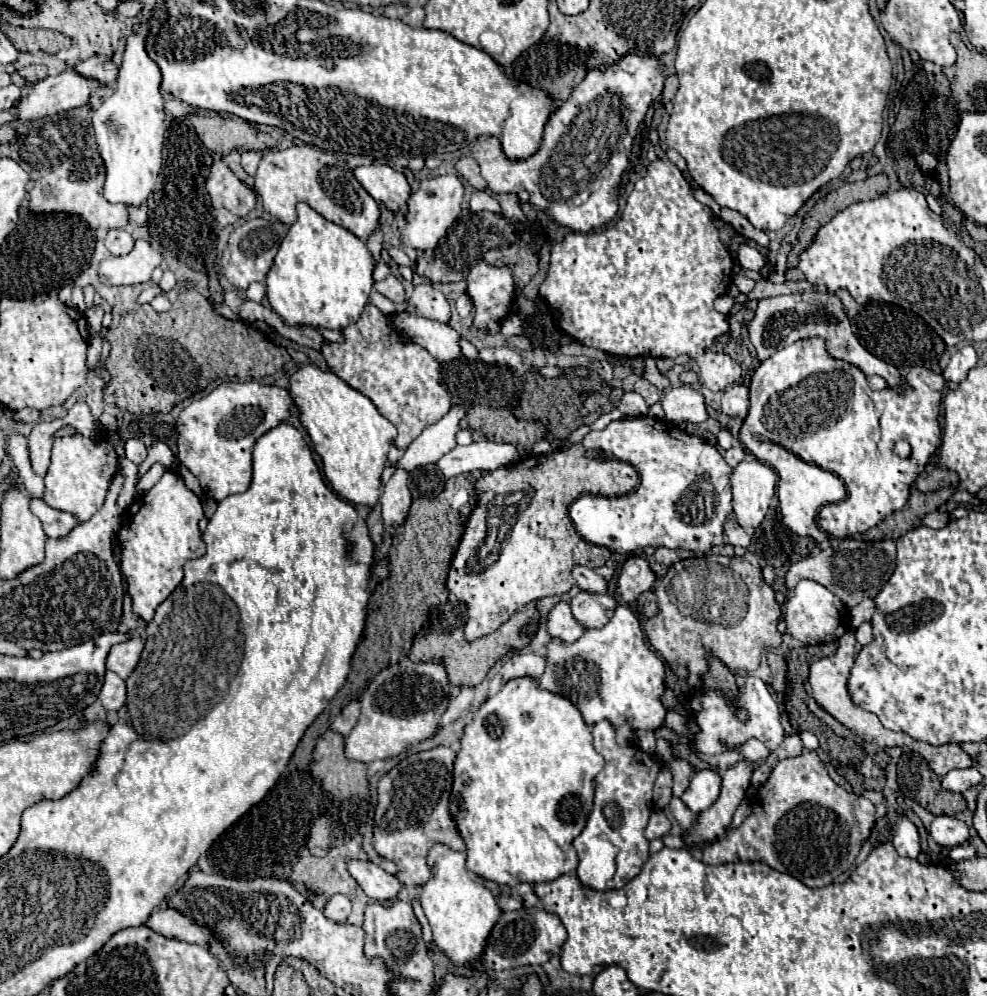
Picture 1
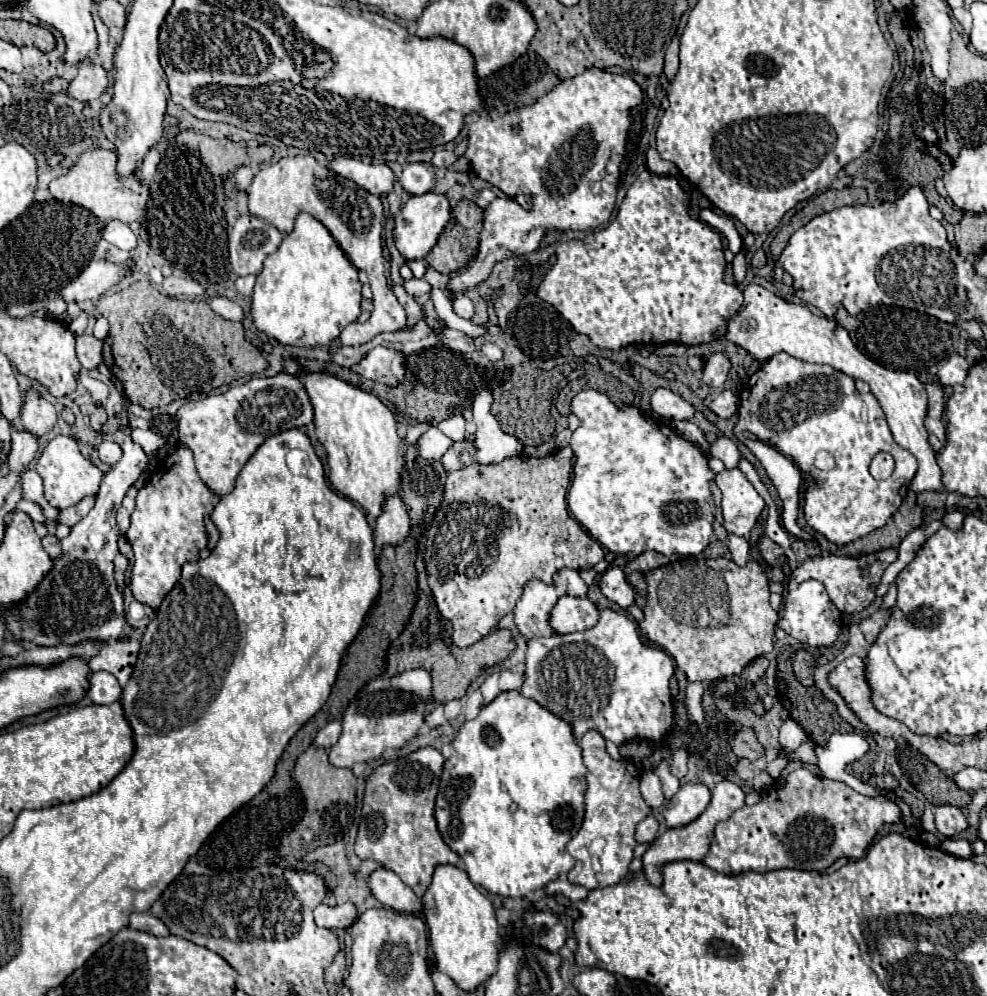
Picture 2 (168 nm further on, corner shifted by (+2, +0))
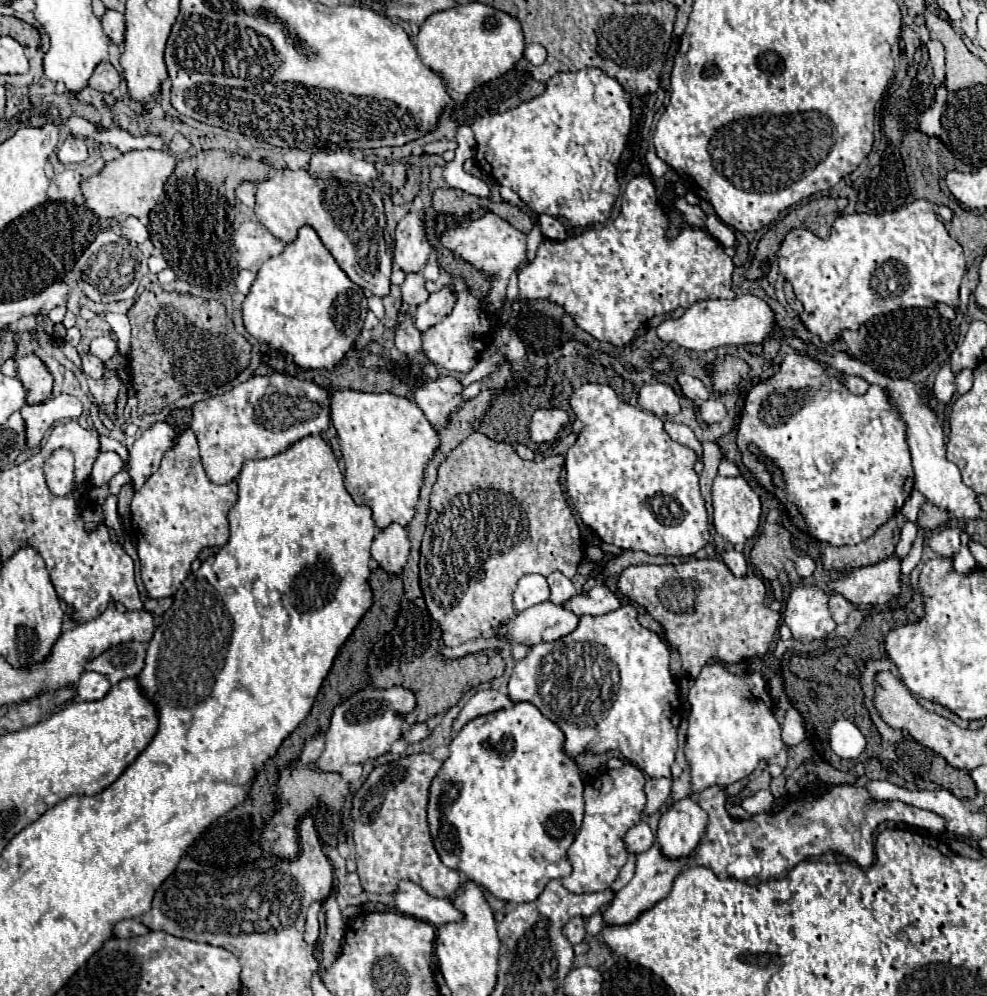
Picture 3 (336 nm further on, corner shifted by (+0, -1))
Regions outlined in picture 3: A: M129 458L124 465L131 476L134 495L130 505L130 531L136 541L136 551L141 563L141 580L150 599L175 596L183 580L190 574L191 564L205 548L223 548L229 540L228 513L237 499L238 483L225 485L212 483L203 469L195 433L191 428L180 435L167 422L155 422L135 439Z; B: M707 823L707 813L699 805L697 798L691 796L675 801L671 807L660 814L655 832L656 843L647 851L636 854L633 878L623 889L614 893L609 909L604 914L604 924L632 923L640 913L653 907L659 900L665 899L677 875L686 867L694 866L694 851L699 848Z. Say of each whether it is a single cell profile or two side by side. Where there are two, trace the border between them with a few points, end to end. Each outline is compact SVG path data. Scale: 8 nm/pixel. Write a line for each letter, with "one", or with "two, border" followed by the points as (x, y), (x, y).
A: two, border (177, 435), (175, 441), (162, 455), (159, 466), (139, 488), (134, 490)
B: two, border (656, 842), (660, 850), (670, 858), (693, 854)

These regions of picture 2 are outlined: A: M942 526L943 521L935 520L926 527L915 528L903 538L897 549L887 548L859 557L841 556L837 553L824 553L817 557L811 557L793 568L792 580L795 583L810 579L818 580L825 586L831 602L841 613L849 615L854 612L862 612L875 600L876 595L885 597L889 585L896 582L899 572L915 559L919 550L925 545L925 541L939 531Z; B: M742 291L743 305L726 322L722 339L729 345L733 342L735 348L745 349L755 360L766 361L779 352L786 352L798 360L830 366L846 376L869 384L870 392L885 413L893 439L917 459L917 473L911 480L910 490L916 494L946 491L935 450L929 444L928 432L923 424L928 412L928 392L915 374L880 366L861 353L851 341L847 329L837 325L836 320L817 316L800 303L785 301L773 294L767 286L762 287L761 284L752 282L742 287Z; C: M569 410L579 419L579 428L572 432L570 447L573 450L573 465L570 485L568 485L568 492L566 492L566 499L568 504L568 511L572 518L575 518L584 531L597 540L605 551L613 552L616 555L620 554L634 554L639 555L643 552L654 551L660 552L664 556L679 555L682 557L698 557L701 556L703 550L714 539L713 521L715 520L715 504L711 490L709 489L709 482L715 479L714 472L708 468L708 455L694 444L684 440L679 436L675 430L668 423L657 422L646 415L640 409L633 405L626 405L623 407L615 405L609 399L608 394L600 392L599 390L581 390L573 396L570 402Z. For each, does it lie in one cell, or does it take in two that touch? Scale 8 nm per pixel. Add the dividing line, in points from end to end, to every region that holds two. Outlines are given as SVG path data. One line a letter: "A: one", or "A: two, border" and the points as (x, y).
A: two, border (896, 549), (896, 557), (882, 571), (876, 594)
B: one
C: one

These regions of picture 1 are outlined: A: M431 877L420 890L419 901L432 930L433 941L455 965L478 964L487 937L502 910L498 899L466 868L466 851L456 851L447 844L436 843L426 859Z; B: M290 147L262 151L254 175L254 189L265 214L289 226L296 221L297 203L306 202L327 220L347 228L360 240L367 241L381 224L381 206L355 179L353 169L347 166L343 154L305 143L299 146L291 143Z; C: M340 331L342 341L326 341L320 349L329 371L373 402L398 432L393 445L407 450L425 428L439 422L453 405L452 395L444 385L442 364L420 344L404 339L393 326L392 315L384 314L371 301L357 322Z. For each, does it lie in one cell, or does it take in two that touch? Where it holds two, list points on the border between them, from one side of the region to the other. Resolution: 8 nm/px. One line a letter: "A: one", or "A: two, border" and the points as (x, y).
A: one
B: one
C: one

